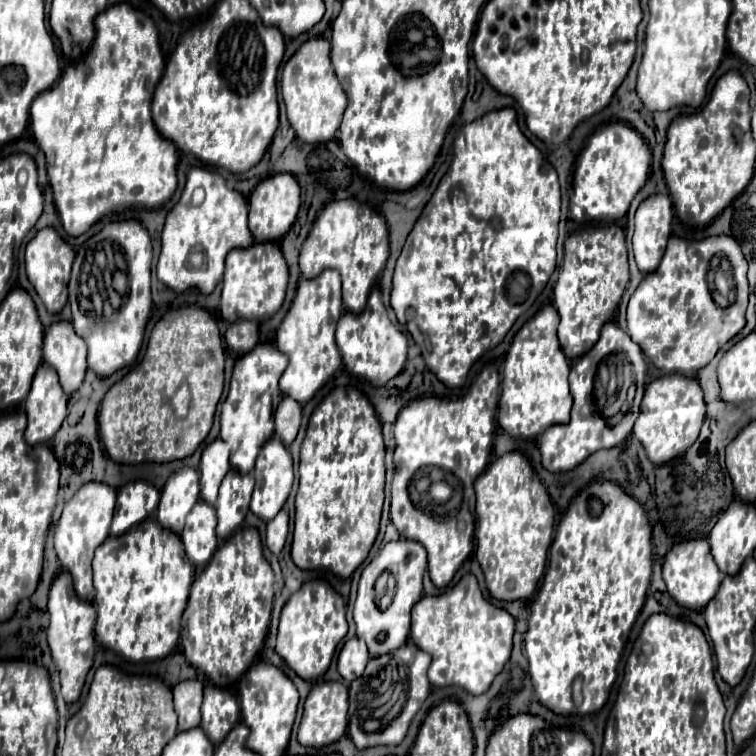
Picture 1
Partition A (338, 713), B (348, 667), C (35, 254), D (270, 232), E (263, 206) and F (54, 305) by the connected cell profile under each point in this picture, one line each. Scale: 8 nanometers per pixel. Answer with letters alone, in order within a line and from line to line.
A
B
C F
D E

